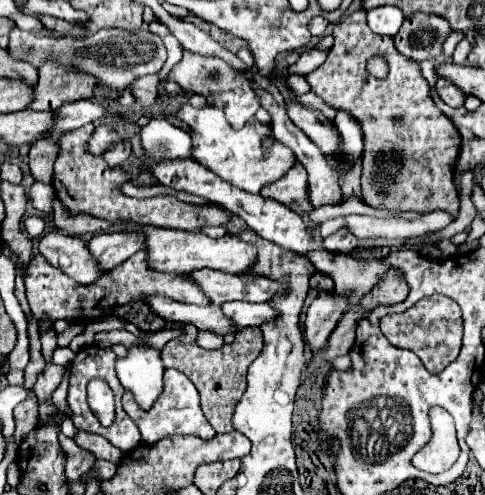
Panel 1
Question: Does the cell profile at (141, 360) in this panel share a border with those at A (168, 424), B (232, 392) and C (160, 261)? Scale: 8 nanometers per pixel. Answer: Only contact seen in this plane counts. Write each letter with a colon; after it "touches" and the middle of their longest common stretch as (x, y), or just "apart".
A: touches (155, 400)
B: touches (161, 359)
C: apart

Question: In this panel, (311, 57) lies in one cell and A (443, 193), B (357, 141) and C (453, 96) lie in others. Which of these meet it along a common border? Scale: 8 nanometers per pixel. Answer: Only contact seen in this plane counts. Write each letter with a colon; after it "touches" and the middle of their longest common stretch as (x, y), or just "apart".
A: touches (320, 64)
B: apart
C: apart

